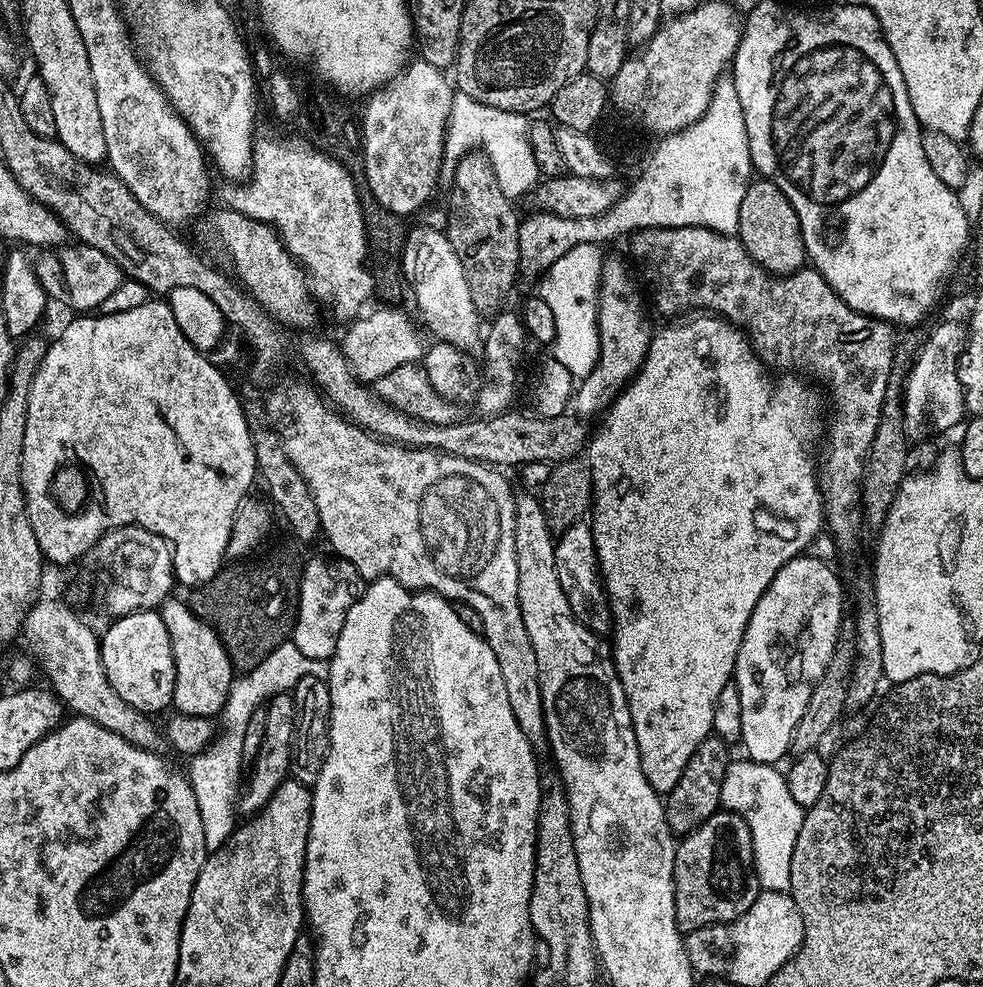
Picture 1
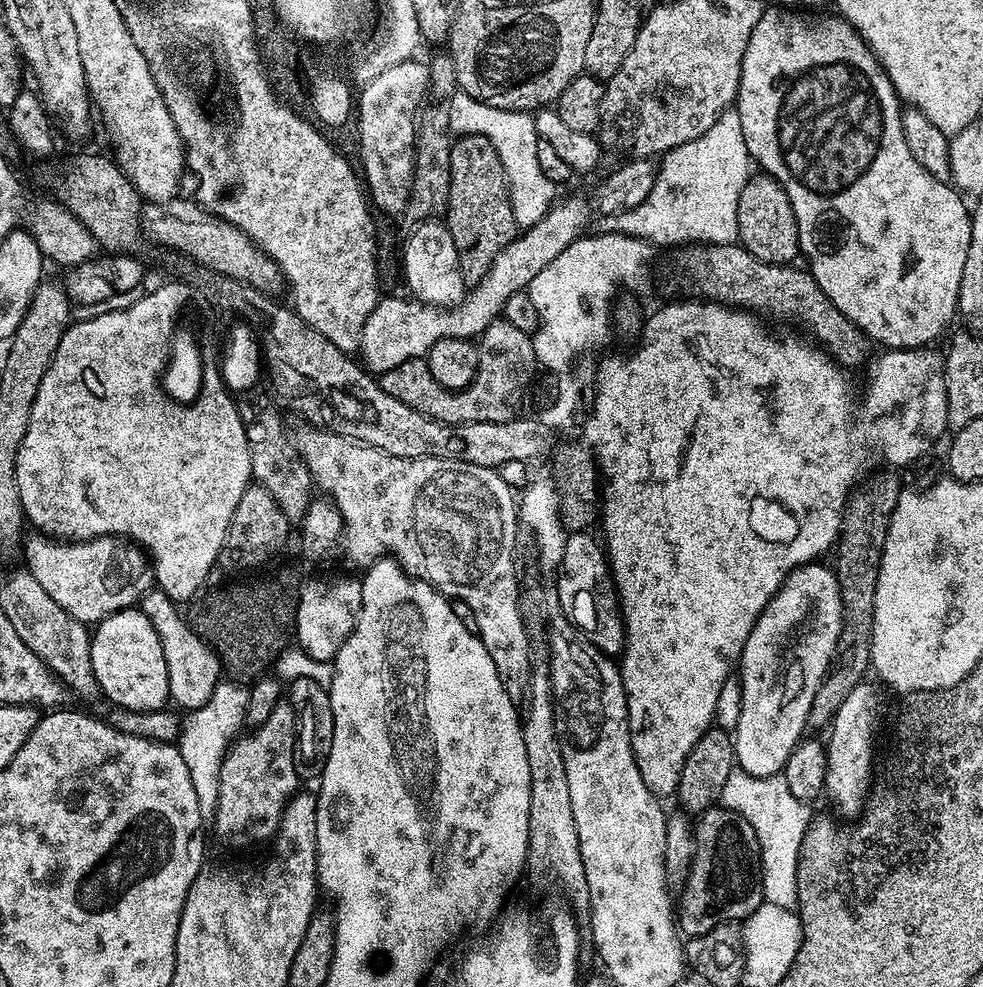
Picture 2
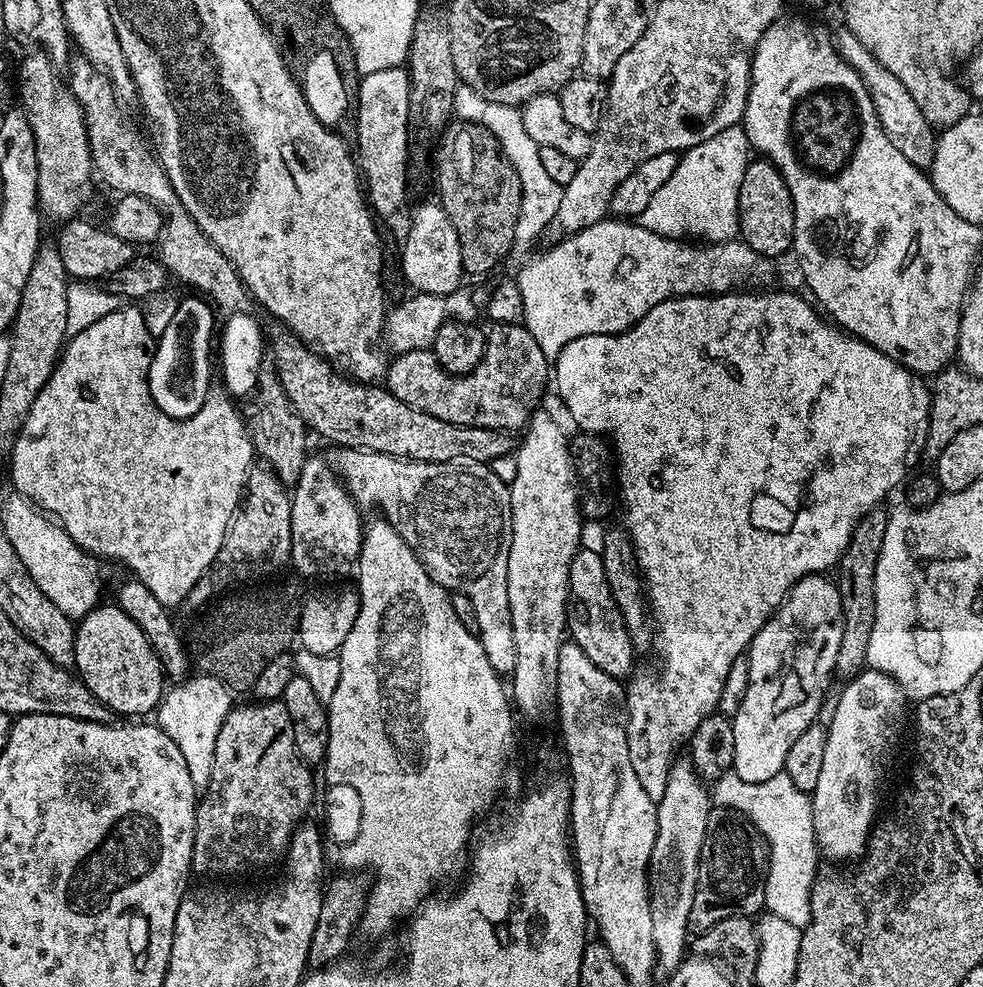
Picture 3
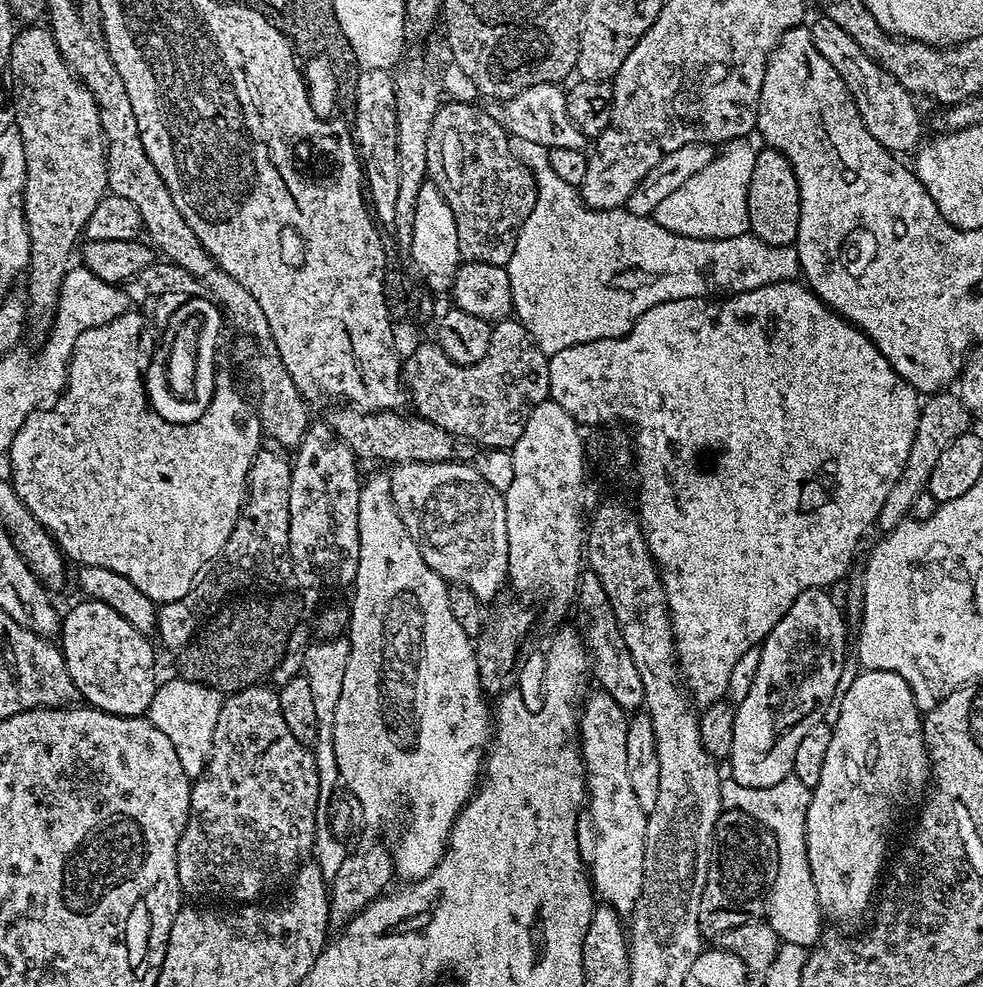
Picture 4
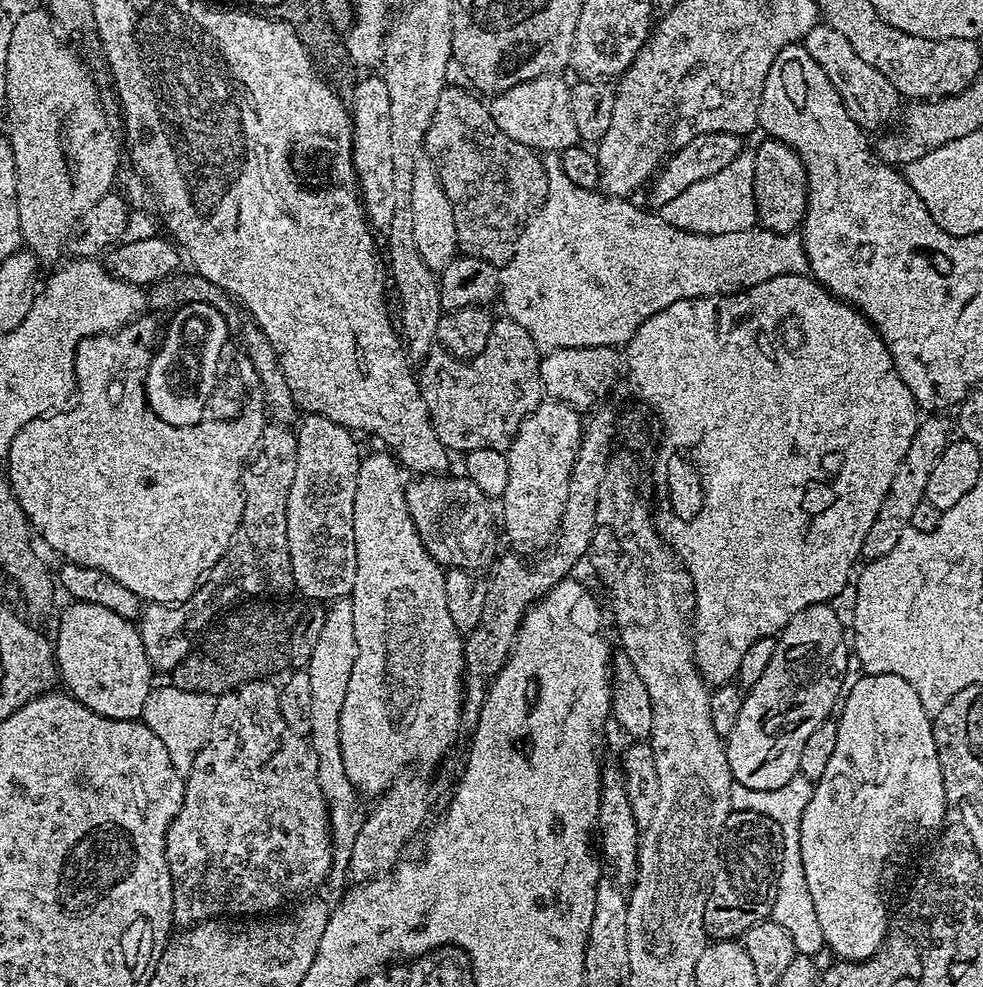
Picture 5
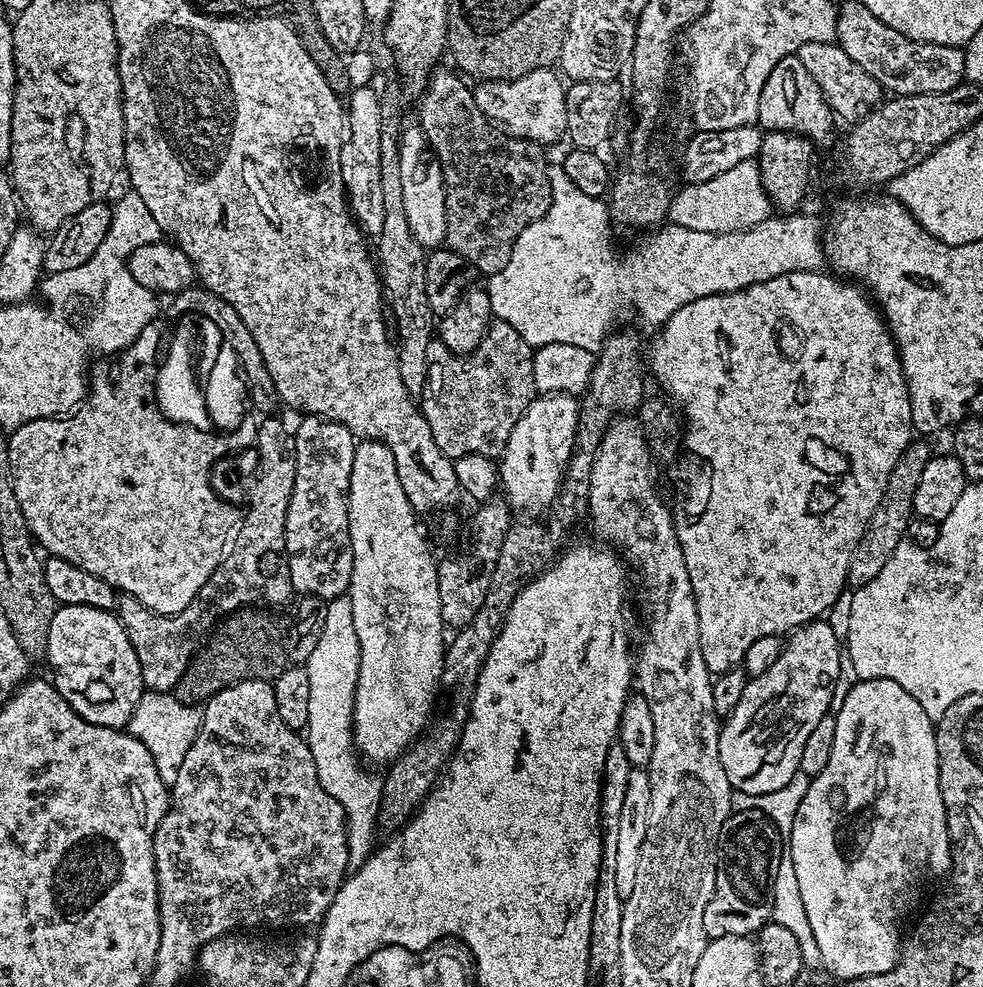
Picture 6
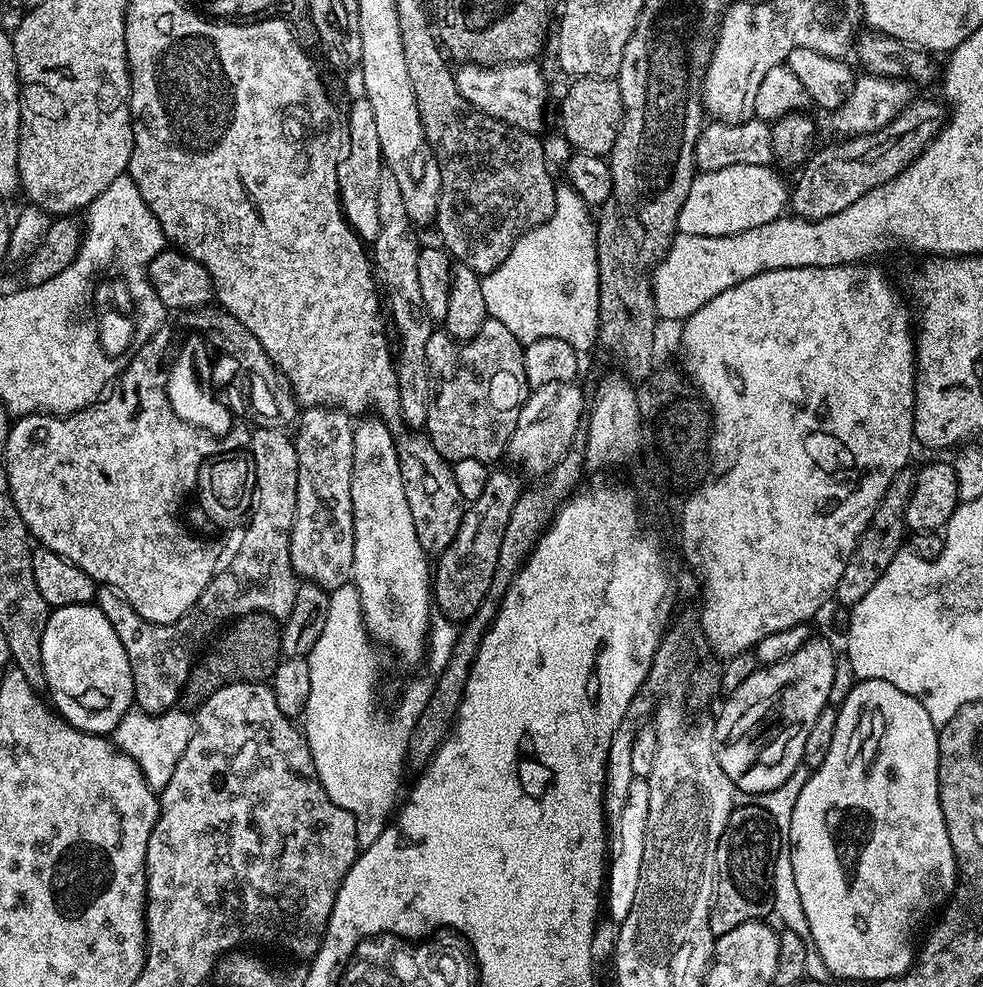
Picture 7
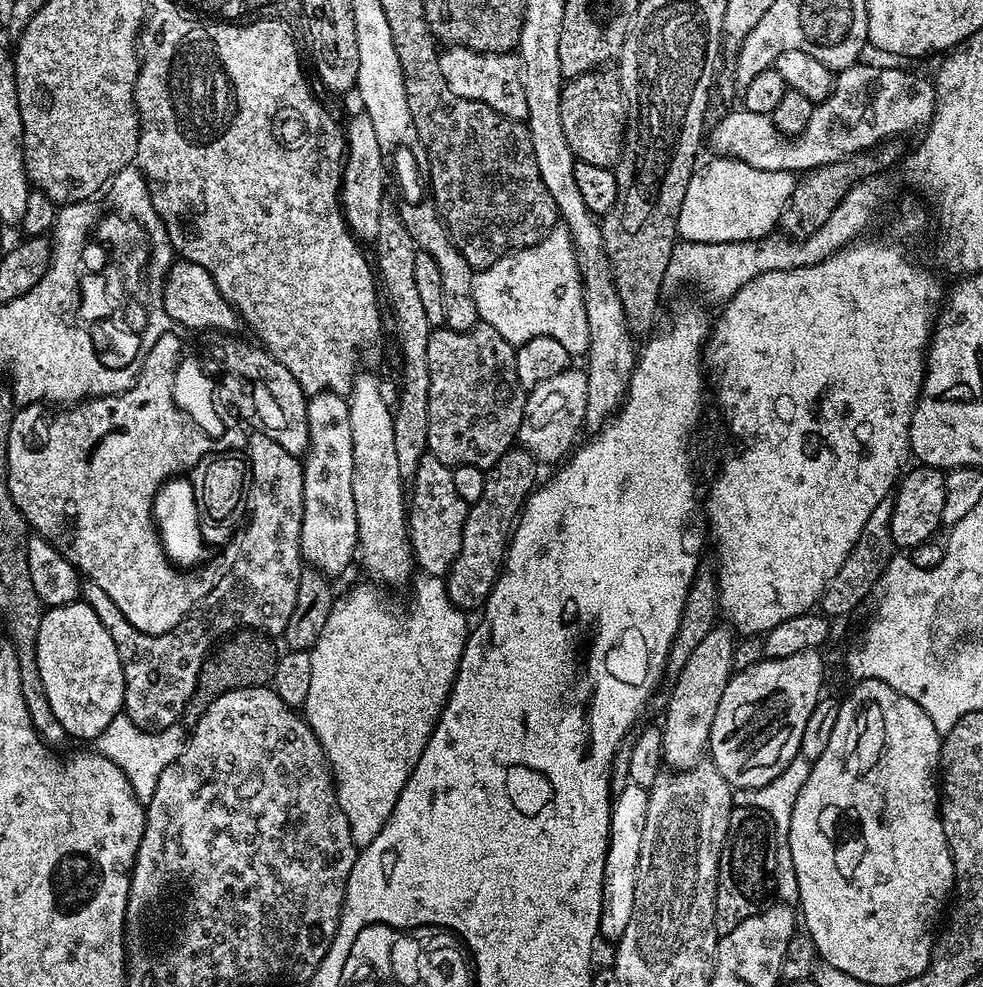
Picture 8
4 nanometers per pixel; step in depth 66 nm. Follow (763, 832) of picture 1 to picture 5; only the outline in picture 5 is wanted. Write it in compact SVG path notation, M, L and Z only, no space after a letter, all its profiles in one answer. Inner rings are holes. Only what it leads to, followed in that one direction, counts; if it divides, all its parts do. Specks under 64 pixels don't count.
M797 774L786 782L786 786L778 786L778 790L750 790L735 782L730 786L730 802L734 812L757 812L770 818L780 831L780 873L776 883L776 897L772 903L770 919L778 922L786 934L790 934L790 942L794 942L797 953L802 956L819 957L826 945L822 928L818 926L818 916L814 910L814 902L806 886L806 876L802 870L802 852L800 850L800 823L802 814L812 797L813 781Z

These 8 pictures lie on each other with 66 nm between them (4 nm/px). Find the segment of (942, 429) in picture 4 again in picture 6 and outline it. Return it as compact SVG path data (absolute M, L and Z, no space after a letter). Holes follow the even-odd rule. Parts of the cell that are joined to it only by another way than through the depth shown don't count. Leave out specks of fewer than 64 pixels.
M913 442L898 458L894 470L886 478L886 490L882 494L880 507L874 510L870 522L866 526L864 536L854 546L854 554L850 558L850 570L848 571L848 584L859 586L870 582L886 562L890 562L890 554L908 535L908 524L911 523L914 513L914 492L918 487L918 480L922 476L923 467L930 457L930 451L924 444Z

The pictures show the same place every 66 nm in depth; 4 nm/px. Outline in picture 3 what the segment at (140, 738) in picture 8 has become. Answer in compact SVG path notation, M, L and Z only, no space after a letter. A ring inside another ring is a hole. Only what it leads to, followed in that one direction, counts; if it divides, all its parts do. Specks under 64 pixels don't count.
M207 674L196 676L194 680L187 679L185 682L177 683L180 684L177 688L169 687L165 691L154 713L154 720L167 736L174 738L174 746L178 746L178 750L182 750L182 758L186 758L186 770L190 770L190 778L194 786L197 790L204 790L210 782L210 770L214 770L214 742L218 742L218 730L222 730L226 718L232 713L234 692L218 678Z

